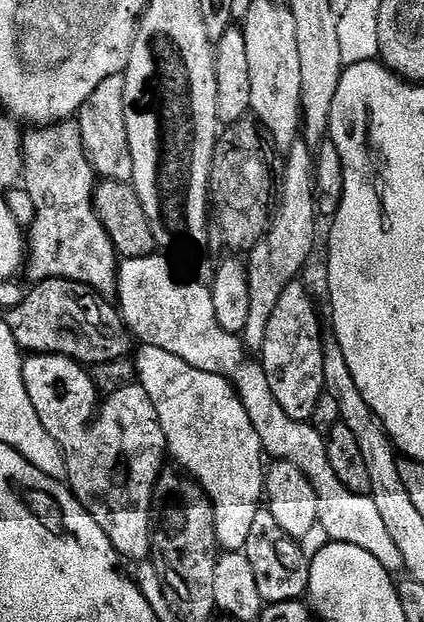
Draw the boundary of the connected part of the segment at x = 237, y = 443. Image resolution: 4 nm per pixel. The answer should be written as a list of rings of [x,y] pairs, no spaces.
[[[148,344],[140,348],[142,350],[137,354],[137,374],[141,377],[138,378],[139,384],[155,404],[172,461],[174,458],[178,462],[174,463],[182,471],[196,478],[212,499],[218,547],[225,552],[244,551],[247,536],[251,536],[251,523],[255,521],[257,511],[263,506],[267,462],[259,445],[259,432],[255,430],[255,424],[251,422],[251,416],[241,402],[237,387],[224,374],[200,370],[198,366],[193,366],[187,360],[163,348]]]

